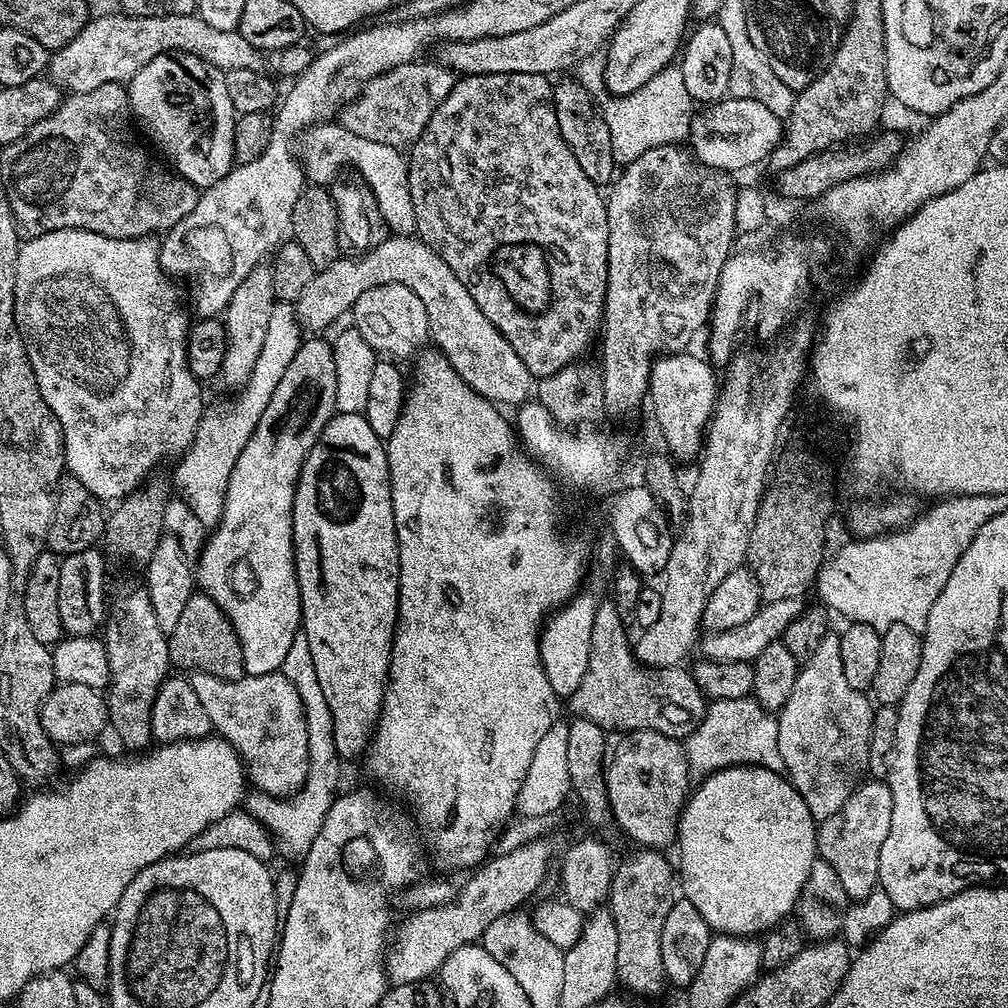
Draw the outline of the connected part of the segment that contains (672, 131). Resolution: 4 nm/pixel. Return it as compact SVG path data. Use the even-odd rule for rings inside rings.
M679 67L663 68L636 92L609 101L608 105L603 105L602 111L612 135L617 161L633 160L646 154L646 150L663 144L680 144L680 136L687 137L692 131L694 101Z

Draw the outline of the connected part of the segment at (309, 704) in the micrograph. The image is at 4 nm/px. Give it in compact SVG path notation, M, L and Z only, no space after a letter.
M303 634L294 638L294 646L290 646L290 654L286 654L286 662L282 671L298 690L308 718L308 777L295 796L273 799L272 808L264 808L266 800L260 794L256 794L252 801L249 799L246 808L251 812L252 817L265 824L279 843L281 840L290 851L300 856L308 852L314 838L318 838L318 830L322 830L322 822L337 798L338 789L336 787L340 784L342 760L337 756L334 746L330 706L326 702L326 694L322 694L322 686L314 670L314 658L310 656L310 646Z

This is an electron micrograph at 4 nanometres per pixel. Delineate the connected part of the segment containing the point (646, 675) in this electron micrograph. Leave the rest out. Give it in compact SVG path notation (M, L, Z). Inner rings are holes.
M612 598L601 599L596 606L594 614L594 626L590 634L590 662L584 664L582 682L575 687L576 708L581 717L592 720L599 728L611 730L611 728L624 728L620 730L635 730L638 728L655 728L667 736L683 737L692 731L693 727L704 719L706 711L706 697L696 683L690 682L687 675L684 676L676 668L649 668L641 664L634 655L634 644L624 633L626 624L620 620L618 610ZM676 704L680 712L688 712L688 720L680 720L672 724L671 708Z

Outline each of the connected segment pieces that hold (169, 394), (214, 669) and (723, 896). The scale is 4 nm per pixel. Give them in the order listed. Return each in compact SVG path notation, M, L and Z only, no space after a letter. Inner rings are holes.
M53 227L52 232L44 232L41 236L36 236L33 240L25 239L20 245L20 253L18 254L18 282L14 286L14 302L16 303L16 321L20 327L22 338L26 342L26 350L30 354L30 366L34 366L34 374L38 378L38 390L42 394L42 398L46 402L46 406L50 406L50 410L58 418L60 429L64 435L64 466L71 475L78 478L78 482L82 482L82 486L86 486L86 490L90 490L90 494L94 494L102 502L119 502L128 496L131 492L136 491L145 483L146 478L153 475L152 472L167 456L173 458L179 457L187 452L191 447L193 440L196 438L197 432L201 431L202 424L200 419L204 416L204 392L200 389L201 381L192 375L188 369L188 353L186 351L186 341L190 331L190 324L184 320L176 320L176 304L168 297L168 284L164 281L166 275L165 269L162 267L160 259L161 245L155 244L152 238L137 238L134 240L119 240L118 238L103 236L102 233L91 232L85 228L57 228Z
M202 590L193 591L190 602L182 606L182 614L167 637L168 658L175 667L177 664L188 668L189 673L205 672L219 680L240 680L246 674L242 646L238 634L234 634L234 626L230 626L224 611Z
M756 764L723 768L703 777L699 783L691 789L680 816L678 880L684 883L683 899L689 900L698 914L706 918L713 933L749 938L767 934L787 921L800 903L800 892L818 859L818 822L787 775Z

